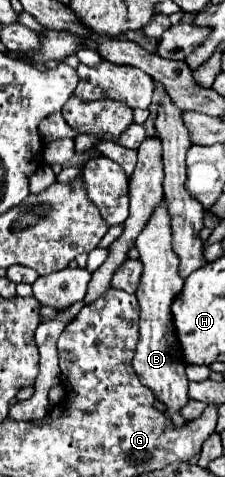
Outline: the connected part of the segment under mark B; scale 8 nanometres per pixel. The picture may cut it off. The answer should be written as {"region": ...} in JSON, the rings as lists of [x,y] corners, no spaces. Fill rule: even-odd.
{"region":[[[160,201],[156,209],[152,211],[152,217],[148,219],[146,227],[136,239],[136,249],[140,253],[140,261],[144,263],[144,273],[138,283],[138,303],[140,303],[140,339],[136,345],[136,355],[132,361],[132,367],[138,375],[138,379],[152,389],[154,397],[164,403],[166,415],[170,417],[172,425],[176,429],[184,427],[188,421],[180,415],[180,409],[188,403],[188,379],[186,379],[186,365],[180,363],[176,333],[172,325],[172,311],[170,305],[176,299],[178,291],[184,287],[184,279],[180,277],[180,259],[172,247],[172,225],[168,215],[166,201]]]}

